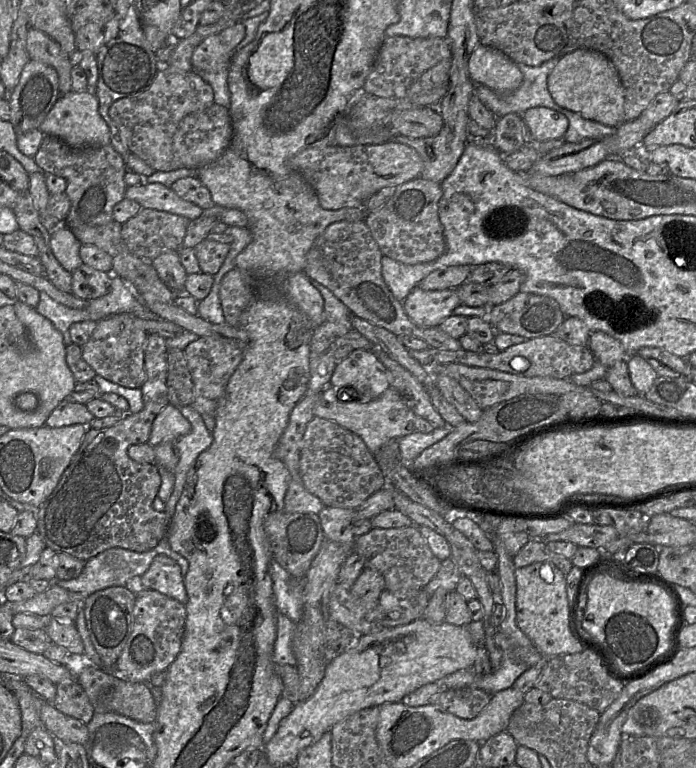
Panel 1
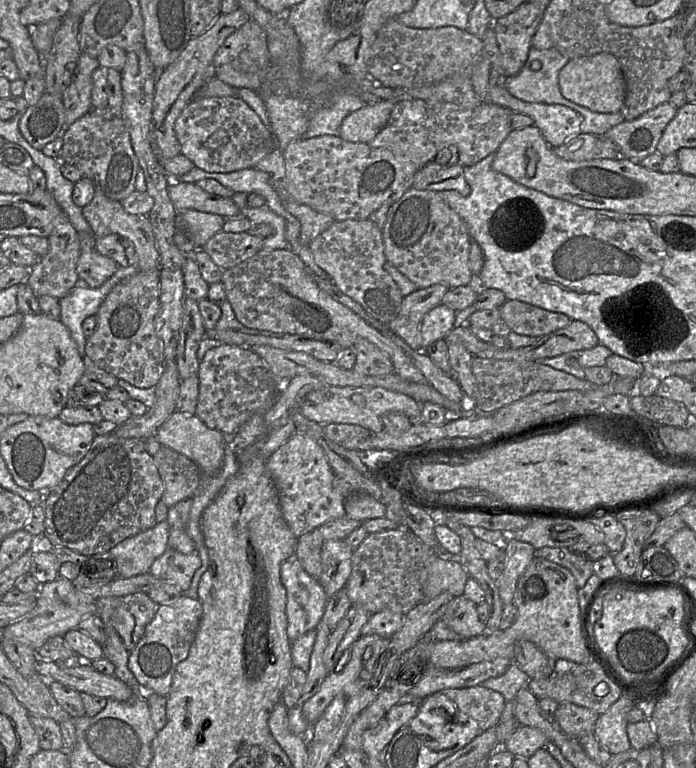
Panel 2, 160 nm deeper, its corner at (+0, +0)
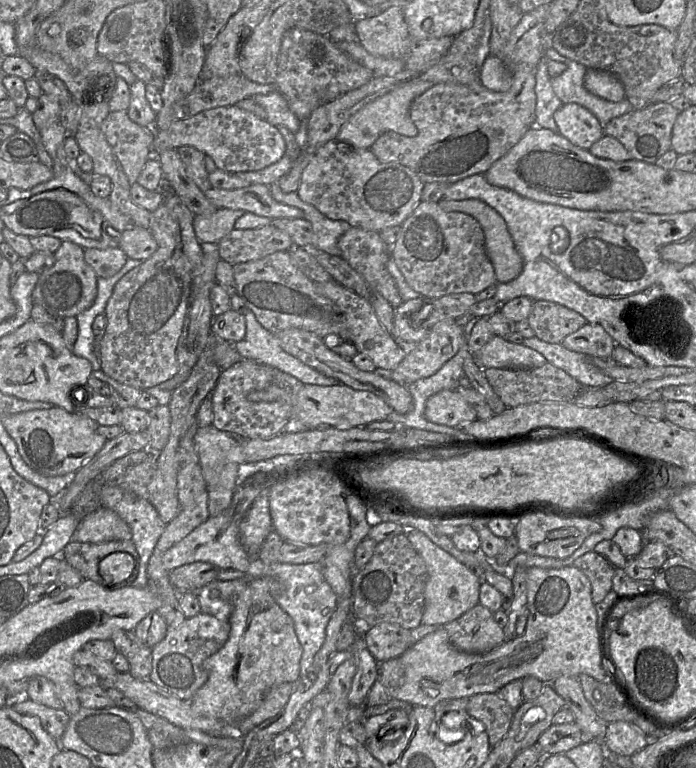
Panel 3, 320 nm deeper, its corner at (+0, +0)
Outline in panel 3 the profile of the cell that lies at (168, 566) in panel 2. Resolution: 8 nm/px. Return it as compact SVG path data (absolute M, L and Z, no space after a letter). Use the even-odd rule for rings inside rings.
M226 509L218 519L214 519L214 516L209 517L188 535L171 546L162 558L163 568L168 572L193 562L207 562L220 569L247 572L251 557L241 543L239 519L234 516L234 510Z

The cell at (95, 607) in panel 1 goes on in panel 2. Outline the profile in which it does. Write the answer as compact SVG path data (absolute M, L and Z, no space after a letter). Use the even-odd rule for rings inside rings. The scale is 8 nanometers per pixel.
M142 592L113 598L117 607L111 614L112 624L124 647L132 651L153 619L158 604Z

